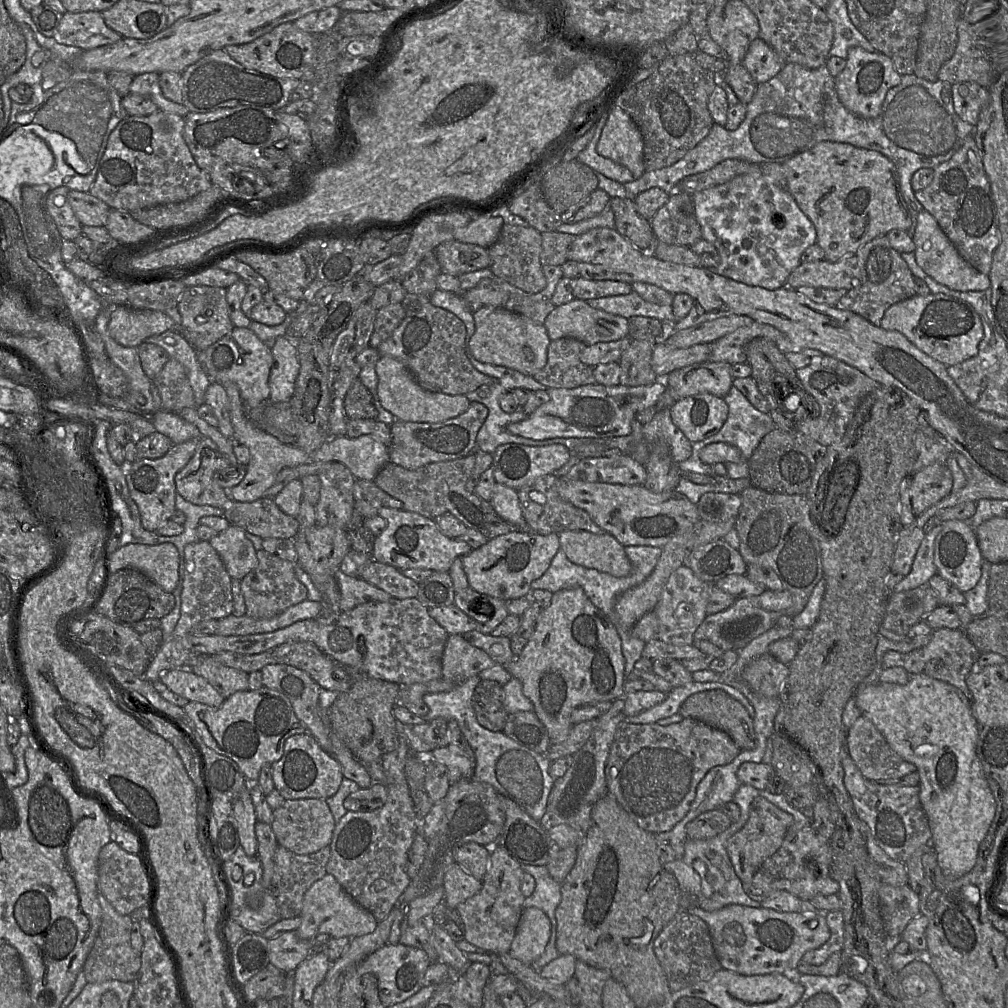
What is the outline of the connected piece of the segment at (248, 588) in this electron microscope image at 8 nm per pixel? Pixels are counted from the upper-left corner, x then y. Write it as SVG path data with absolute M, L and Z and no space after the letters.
M264 549L256 551L257 566L241 579L246 614L254 619L272 618L287 608L307 599L308 591L295 573L295 562L283 560Z

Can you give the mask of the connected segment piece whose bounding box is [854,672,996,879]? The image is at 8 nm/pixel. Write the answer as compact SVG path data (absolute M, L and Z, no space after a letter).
M924 672L911 675L907 684L899 685L895 683L877 682L874 684L860 685L854 694L856 705L861 714L868 718L877 729L883 734L890 747L904 760L914 764L920 775L920 801L923 810L927 816L931 829L931 845L937 856L937 862L943 874L948 879L958 879L969 873L975 866L980 843L983 841L990 825L994 819L996 812L996 801L989 788L981 762L976 753L978 741L978 726L975 717L972 714L971 702L967 697L955 686L952 686L941 680L937 680L927 676Z

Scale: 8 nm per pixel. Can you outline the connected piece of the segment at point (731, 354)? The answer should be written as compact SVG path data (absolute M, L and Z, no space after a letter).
M754 321L712 343L709 361L726 362L730 365L745 363L745 345L749 341L754 338L765 338L776 343L782 335L783 333L771 325Z

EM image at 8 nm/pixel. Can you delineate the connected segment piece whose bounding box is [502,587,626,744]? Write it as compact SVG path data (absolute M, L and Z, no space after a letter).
M580 587L553 593L550 605L541 611L535 629L520 655L502 666L521 681L523 694L533 703L533 711L546 727L551 744L561 743L568 737L574 725L570 720L571 713L578 706L612 702L625 695L625 659L621 638L615 626Z

